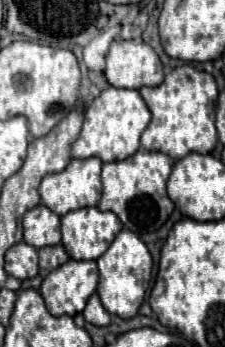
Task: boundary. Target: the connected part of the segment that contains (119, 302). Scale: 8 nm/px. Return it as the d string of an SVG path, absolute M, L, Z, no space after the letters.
M123 228L107 252L97 258L99 264L99 286L97 294L103 302L103 306L109 310L109 314L117 314L121 318L133 318L145 298L145 292L151 282L151 270L153 270L153 258L145 242L131 230Z

